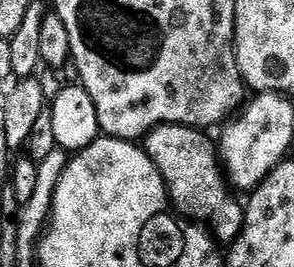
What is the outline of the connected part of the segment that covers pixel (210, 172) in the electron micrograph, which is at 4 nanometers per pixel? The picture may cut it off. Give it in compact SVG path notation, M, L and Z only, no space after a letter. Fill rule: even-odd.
M161 124L145 137L144 149L163 176L172 208L190 220L211 224L214 227L213 235L219 241L233 242L242 232L244 208L241 203L234 201L226 185L228 176L219 149L217 152L213 142L206 136L209 135L205 131L188 128L184 124Z

